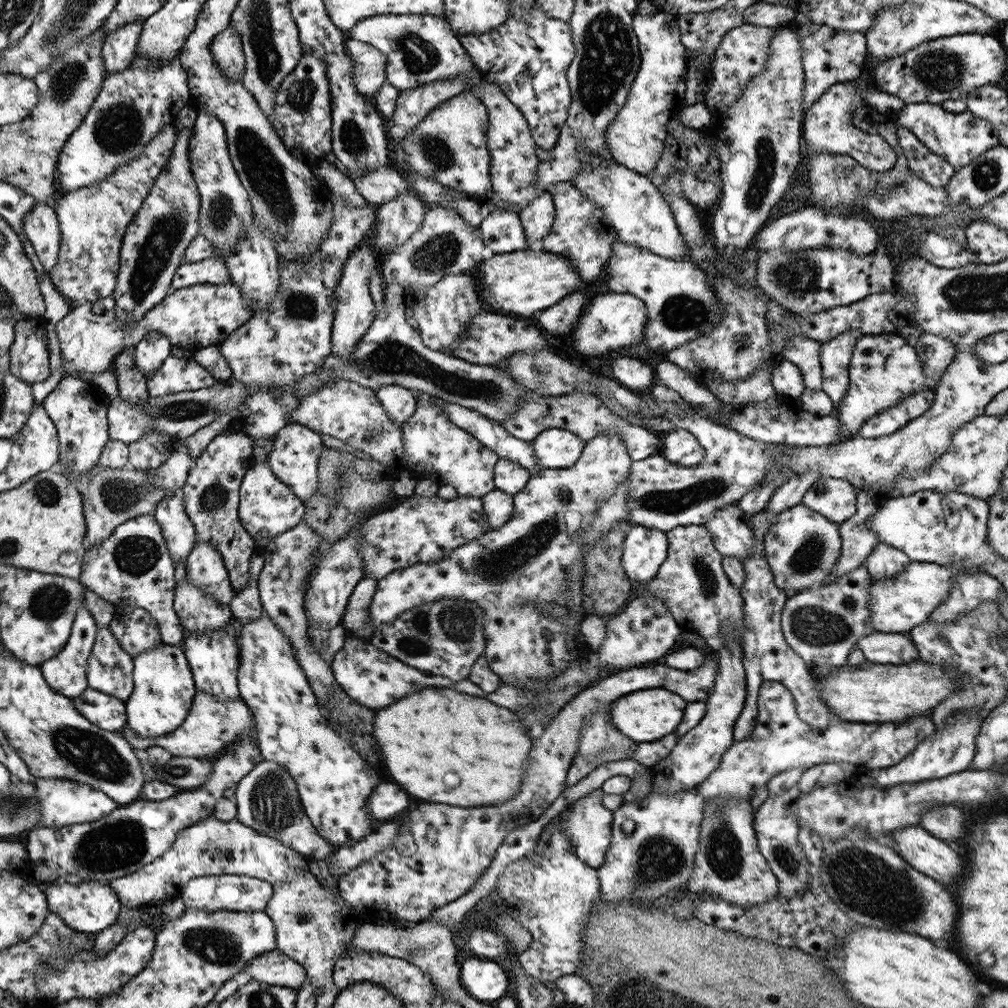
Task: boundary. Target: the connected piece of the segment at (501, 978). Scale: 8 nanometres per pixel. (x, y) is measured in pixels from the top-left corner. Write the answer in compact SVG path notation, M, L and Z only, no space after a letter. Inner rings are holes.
M468 956L460 962L459 973L463 988L483 1003L501 999L508 990L507 974L493 960Z

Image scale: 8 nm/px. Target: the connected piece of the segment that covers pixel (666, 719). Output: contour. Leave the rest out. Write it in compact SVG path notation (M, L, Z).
M650 688L642 692L632 692L616 700L612 704L612 716L609 719L610 722L614 722L612 726L616 726L616 730L620 730L632 742L637 744L655 742L676 730L676 726L682 722L684 708L686 708L686 702L678 694L668 692L664 688Z

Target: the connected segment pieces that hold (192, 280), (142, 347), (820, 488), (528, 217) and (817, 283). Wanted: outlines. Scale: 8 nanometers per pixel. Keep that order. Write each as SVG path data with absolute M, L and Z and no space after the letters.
M219 258L206 259L196 263L182 263L173 276L172 290L190 288L196 284L230 284L232 274Z
M149 332L148 335L139 340L134 347L134 364L142 376L154 376L158 368L162 368L162 362L171 356L171 346L173 344L163 334Z
M822 475L803 494L801 505L841 524L857 511L858 489L847 480Z
M546 190L517 214L522 221L529 250L543 251L542 240L551 232L554 211L553 196Z
M881 238L876 250L862 257L848 249L760 251L755 279L766 296L800 316L854 304L874 294L892 292L897 287L895 264L888 257L886 241Z

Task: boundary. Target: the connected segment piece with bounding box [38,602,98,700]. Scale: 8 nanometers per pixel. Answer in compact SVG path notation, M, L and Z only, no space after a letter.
M83 602L83 605L74 619L70 636L60 654L38 666L46 682L52 685L58 694L68 696L73 700L74 697L80 696L80 694L89 687L86 676L87 662L90 658L93 644L95 643L97 630L94 617L92 617L90 611L86 609L85 602Z

